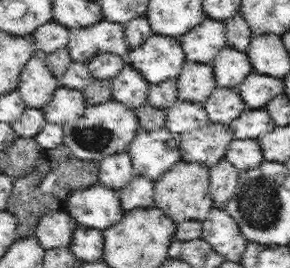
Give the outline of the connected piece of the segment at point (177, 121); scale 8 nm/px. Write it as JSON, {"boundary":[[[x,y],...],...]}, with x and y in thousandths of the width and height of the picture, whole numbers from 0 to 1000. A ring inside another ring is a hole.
{"boundary":[[[610,369],[586,403],[572,407],[572,425],[572,474],[614,500],[659,493],[721,455],[717,422],[686,381]]]}

